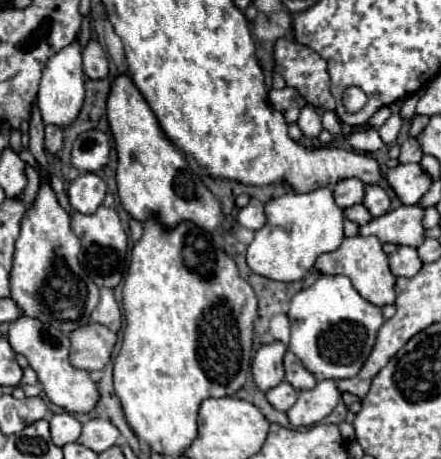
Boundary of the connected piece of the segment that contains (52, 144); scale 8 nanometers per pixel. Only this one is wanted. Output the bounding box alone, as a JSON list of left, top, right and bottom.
[44,125,62,153]

